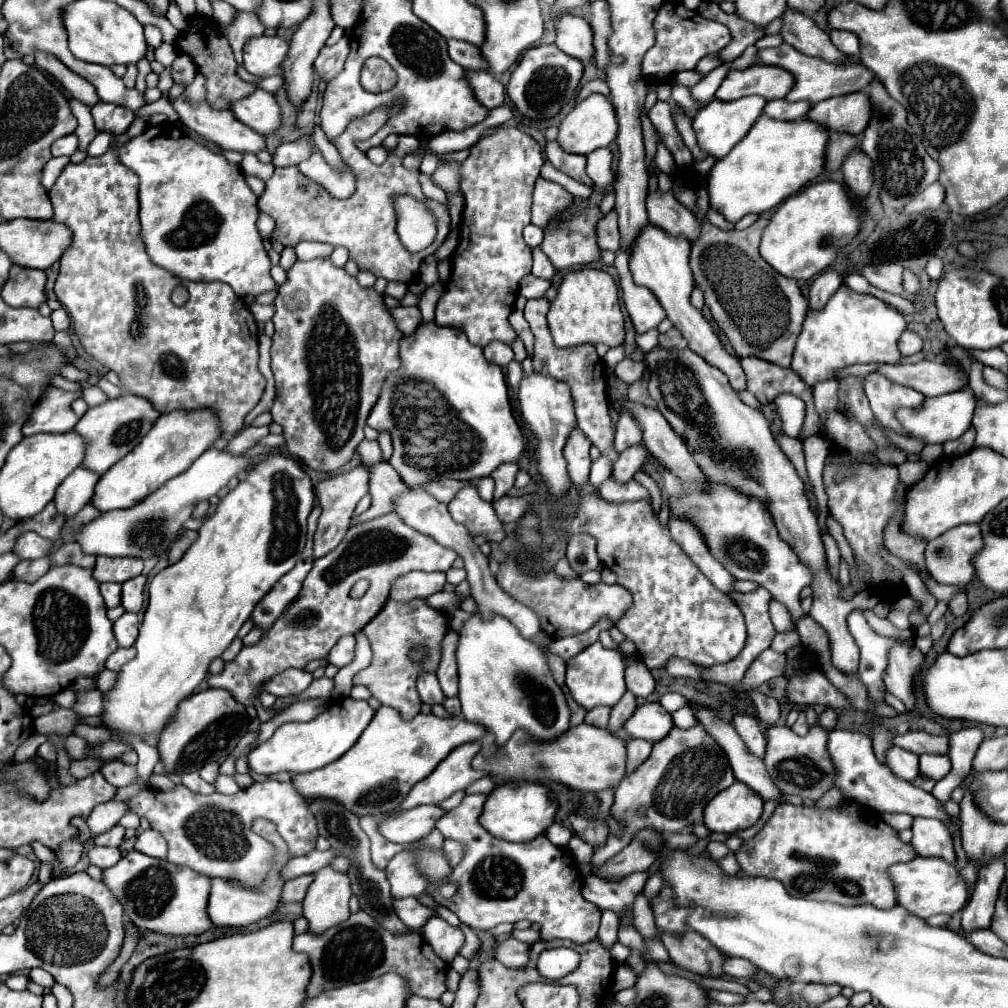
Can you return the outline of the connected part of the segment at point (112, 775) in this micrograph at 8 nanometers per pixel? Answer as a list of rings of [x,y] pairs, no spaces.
[[[109,761],[101,769],[101,773],[115,787],[127,787],[127,785],[137,783],[137,769],[135,769],[135,765],[127,765],[127,763],[121,763],[121,761]]]

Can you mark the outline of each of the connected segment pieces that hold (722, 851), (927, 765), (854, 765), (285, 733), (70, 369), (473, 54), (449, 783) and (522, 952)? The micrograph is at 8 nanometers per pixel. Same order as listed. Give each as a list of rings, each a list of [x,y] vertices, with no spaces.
[[[709,841],[709,843],[707,843],[707,853],[709,853],[713,859],[721,859],[721,857],[725,857],[725,855],[729,853],[729,849],[727,849],[725,843]]]
[[[921,755],[919,757],[919,773],[929,779],[943,779],[951,771],[951,761],[947,755]]]
[[[833,729],[827,733],[827,751],[837,771],[835,785],[841,789],[845,797],[855,799],[879,813],[909,813],[913,817],[925,815],[925,817],[935,817],[949,827],[951,817],[941,809],[941,803],[931,793],[917,789],[903,779],[897,779],[883,763],[879,763],[873,753],[873,741],[865,733]]]
[[[351,697],[333,699],[329,709],[307,723],[283,723],[275,735],[249,753],[249,769],[257,775],[275,775],[279,771],[289,773],[309,773],[321,769],[339,757],[343,757],[361,737],[365,727],[371,723],[375,711],[367,701],[357,701]]]
[[[65,363],[59,367],[59,373],[65,377],[65,379],[71,379],[71,381],[85,381],[87,379],[87,373],[85,371],[79,371],[75,365],[71,363]]]
[[[451,39],[449,41],[449,57],[459,63],[463,69],[487,69],[485,59],[479,57],[479,49],[475,45],[469,45],[465,41]]]
[[[465,743],[451,751],[451,755],[447,755],[447,759],[443,759],[427,779],[415,783],[415,787],[407,793],[407,799],[403,799],[403,803],[387,815],[419,805],[439,805],[455,791],[465,791],[473,781],[485,777],[483,771],[475,771],[471,767],[471,759],[479,753],[479,749],[481,743]]]
[[[509,937],[507,941],[499,941],[497,943],[497,947],[495,947],[495,959],[499,959],[505,967],[519,969],[519,967],[527,965],[529,951],[531,951],[529,943],[523,943],[523,941],[517,941],[517,939]]]

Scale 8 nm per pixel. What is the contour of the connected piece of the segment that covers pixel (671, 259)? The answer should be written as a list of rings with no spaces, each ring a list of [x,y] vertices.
[[[649,223],[647,227],[643,227],[643,231],[639,231],[639,235],[635,237],[635,241],[629,247],[629,269],[631,269],[633,281],[637,285],[643,285],[653,291],[653,295],[657,297],[661,307],[667,311],[667,319],[671,319],[671,323],[689,341],[689,349],[697,351],[697,355],[701,355],[711,365],[721,369],[727,375],[731,387],[735,391],[741,391],[741,389],[745,389],[745,373],[739,363],[739,357],[729,355],[723,349],[719,337],[715,335],[715,331],[711,329],[707,319],[701,315],[701,311],[697,311],[689,303],[691,291],[695,287],[693,275],[689,269],[689,249],[691,249],[691,243],[687,239],[667,235],[663,229],[657,229],[655,225]]]

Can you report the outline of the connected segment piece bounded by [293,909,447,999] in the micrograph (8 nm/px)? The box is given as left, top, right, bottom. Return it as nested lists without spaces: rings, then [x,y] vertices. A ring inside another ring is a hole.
[[[365,911],[351,913],[351,917],[325,933],[303,933],[293,941],[293,949],[299,953],[307,953],[313,965],[313,977],[307,987],[307,997],[315,997],[331,987],[341,987],[341,959],[343,959],[343,983],[359,983],[369,977],[379,977],[385,973],[397,973],[407,979],[413,995],[425,999],[439,999],[447,987],[447,965],[439,959],[427,955],[427,945],[421,935],[391,935],[387,929],[379,927],[371,915]]]

